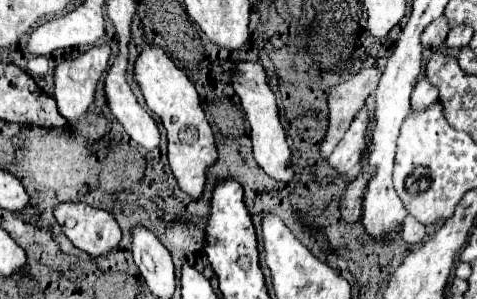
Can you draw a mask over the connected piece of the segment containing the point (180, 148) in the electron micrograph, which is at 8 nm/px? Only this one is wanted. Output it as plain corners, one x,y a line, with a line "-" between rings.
145,44
139,52
137,64
135,64
135,80
145,96
147,106
163,120
167,130
167,148
169,148
169,166
177,178
179,188
191,198
199,200
205,190
205,178
207,170
217,162
217,146
213,130
205,118
205,112
201,108
199,96
191,80
183,70
179,70
169,56
157,48

